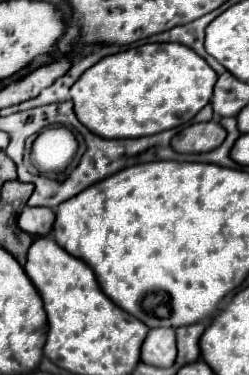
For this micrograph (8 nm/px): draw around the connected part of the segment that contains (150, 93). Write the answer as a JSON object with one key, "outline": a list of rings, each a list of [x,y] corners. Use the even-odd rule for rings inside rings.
{"outline":[[[144,44],[144,46],[138,46],[138,48],[130,48],[126,52],[118,52],[118,54],[106,56],[100,62],[96,62],[92,68],[88,68],[82,74],[82,78],[70,88],[70,100],[74,102],[74,112],[76,112],[78,120],[90,132],[94,132],[94,134],[98,134],[102,138],[142,138],[142,136],[152,136],[152,134],[158,134],[158,132],[164,132],[164,130],[170,130],[170,128],[176,128],[176,126],[182,126],[182,124],[190,122],[210,102],[216,78],[218,76],[214,74],[214,70],[210,70],[210,66],[206,66],[206,60],[198,58],[198,54],[194,54],[194,50],[190,50],[188,46],[178,46],[178,44]]]}

